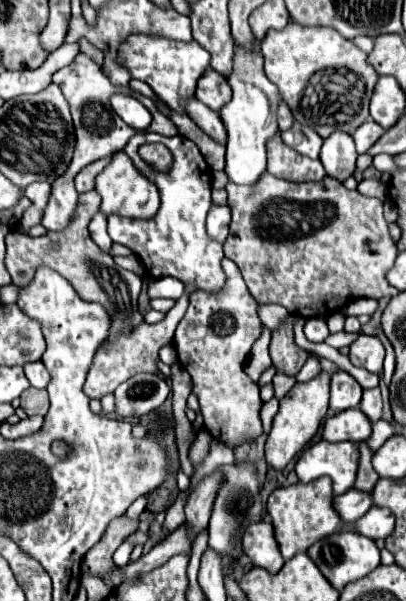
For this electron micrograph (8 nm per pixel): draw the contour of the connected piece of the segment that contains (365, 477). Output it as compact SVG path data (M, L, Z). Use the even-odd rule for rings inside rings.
M360 442L360 468L358 468L356 484L354 484L354 488L358 488L358 490L372 492L374 486L376 486L378 474L376 474L376 470L372 468L370 460L372 460L372 450L368 448L366 442Z

